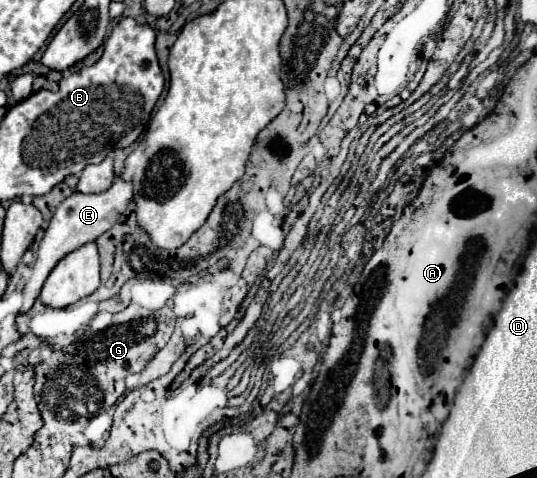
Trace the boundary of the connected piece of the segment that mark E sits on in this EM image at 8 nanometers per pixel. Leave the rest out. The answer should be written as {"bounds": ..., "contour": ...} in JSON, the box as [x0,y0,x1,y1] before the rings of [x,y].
{"bounds":[19,177,133,313],"contour":[[[115,177],[115,183],[109,191],[97,193],[97,195],[85,195],[85,193],[73,193],[67,199],[63,199],[63,203],[57,207],[43,241],[39,243],[39,251],[37,251],[37,261],[33,265],[33,273],[29,277],[29,281],[23,287],[23,305],[19,309],[19,313],[27,313],[35,299],[41,293],[41,287],[45,283],[45,279],[49,277],[49,273],[53,271],[53,267],[71,251],[83,247],[85,243],[95,241],[99,235],[103,235],[105,231],[109,231],[115,221],[119,219],[119,215],[125,211],[125,207],[129,205],[133,197],[133,185],[125,183],[121,177]]]}

